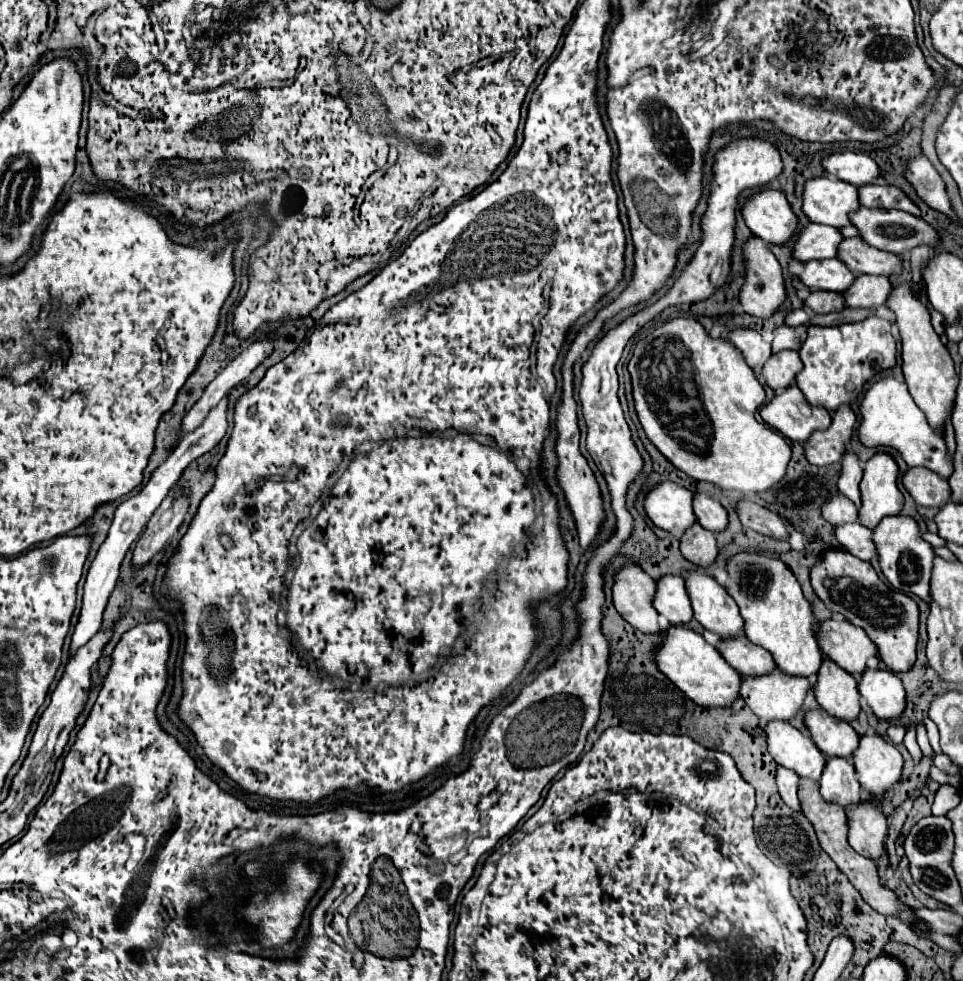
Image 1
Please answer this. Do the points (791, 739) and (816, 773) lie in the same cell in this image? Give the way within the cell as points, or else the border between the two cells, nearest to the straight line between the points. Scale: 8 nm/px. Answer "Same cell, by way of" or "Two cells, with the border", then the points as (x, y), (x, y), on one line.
Same cell, by way of (808, 755)

